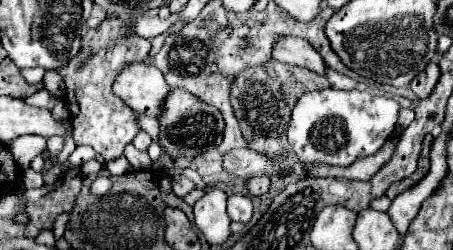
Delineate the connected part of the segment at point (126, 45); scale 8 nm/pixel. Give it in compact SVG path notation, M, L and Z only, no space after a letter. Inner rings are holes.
M110 17L100 23L100 27L88 31L82 39L82 51L64 67L60 75L66 81L66 101L70 105L74 143L90 145L94 151L102 153L106 161L112 161L124 153L124 147L132 143L138 133L134 111L112 93L112 83L126 63L144 61L150 53L150 41L130 33L130 19ZM80 61L86 61L80 67Z

